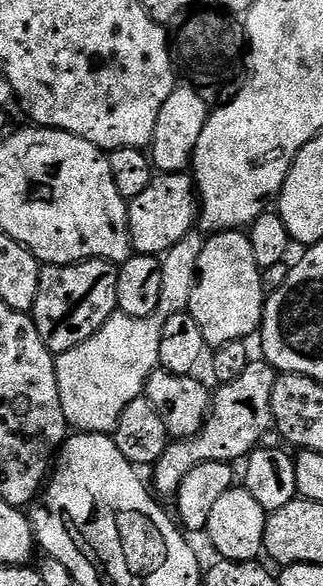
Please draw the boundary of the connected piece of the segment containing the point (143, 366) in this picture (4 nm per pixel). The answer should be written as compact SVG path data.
M192 232L168 251L164 292L160 294L156 313L147 318L133 318L116 312L92 337L84 340L84 344L76 344L76 348L55 357L60 404L67 423L75 431L110 434L118 427L124 408L128 408L132 400L143 397L147 380L160 366L160 336L164 324L173 314L181 314L189 307L194 281L198 279L203 241L201 233Z

